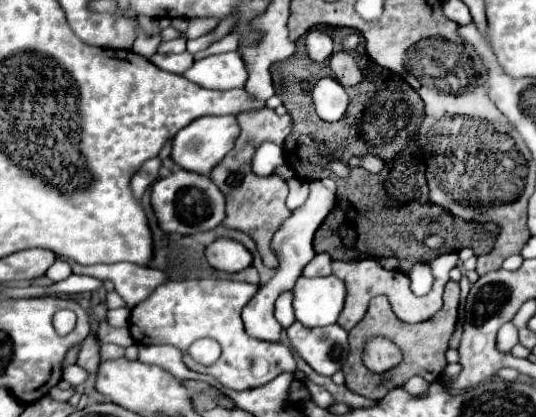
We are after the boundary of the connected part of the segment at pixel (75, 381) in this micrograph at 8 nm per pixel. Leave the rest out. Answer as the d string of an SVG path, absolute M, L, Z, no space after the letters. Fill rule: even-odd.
M77 364L65 368L63 371L63 379L74 387L82 384L88 378L88 375L89 374Z

